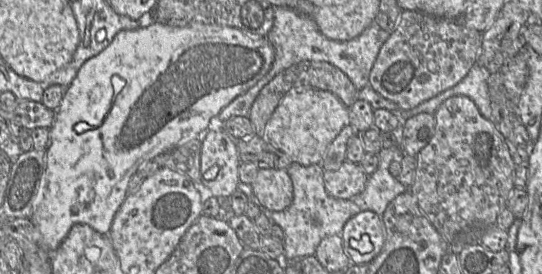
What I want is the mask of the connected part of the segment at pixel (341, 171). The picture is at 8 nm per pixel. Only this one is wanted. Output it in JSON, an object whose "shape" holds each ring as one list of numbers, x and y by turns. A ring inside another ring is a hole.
{"shape":[[346,160,337,170,324,170,323,180,329,195,335,198,349,199,365,189,368,175,359,164]]}

